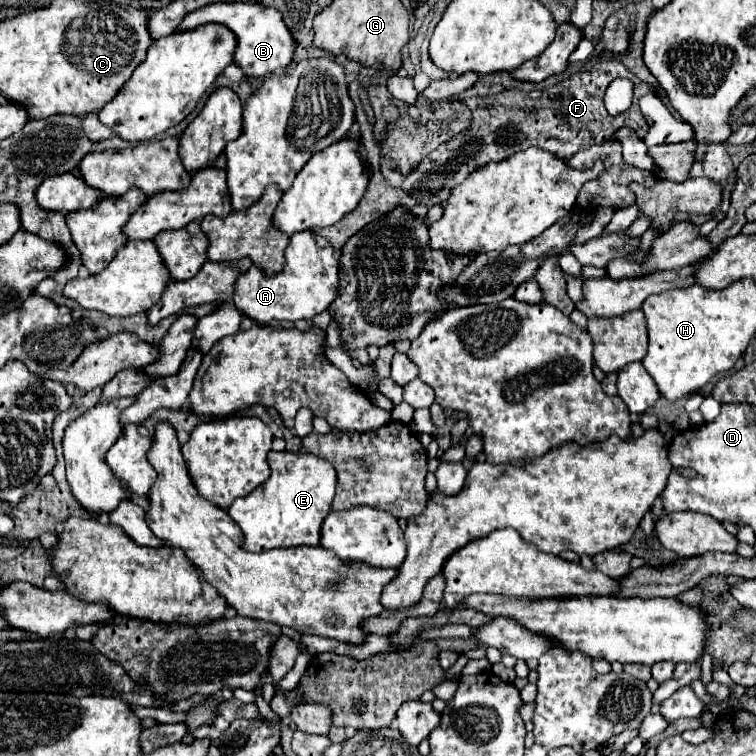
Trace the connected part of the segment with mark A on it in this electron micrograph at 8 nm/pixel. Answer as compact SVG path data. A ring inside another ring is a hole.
M309 230L293 234L285 250L285 268L273 276L251 266L237 278L233 302L241 314L263 326L277 326L279 322L311 320L331 306L339 294L339 260L333 244Z

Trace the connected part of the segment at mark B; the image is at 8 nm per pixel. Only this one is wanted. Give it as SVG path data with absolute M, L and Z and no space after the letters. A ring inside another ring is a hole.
M217 2L217 4L203 6L193 14L187 14L181 22L181 30L197 28L209 22L225 24L229 30L235 32L237 36L235 62L237 66L241 66L245 76L265 76L267 72L273 74L279 72L281 68L287 68L293 62L297 42L275 8L269 8L259 2Z

